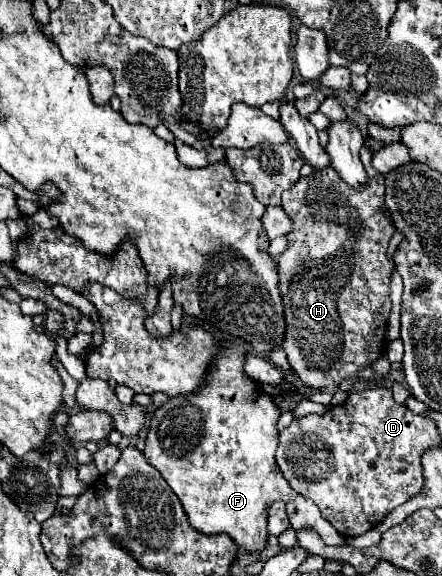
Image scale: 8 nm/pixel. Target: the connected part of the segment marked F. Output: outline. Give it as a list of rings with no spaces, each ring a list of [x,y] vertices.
[[[220,342],[220,354],[212,358],[212,366],[208,366],[208,374],[204,374],[204,386],[196,390],[196,394],[180,394],[176,398],[168,398],[166,404],[158,406],[158,410],[150,418],[150,428],[144,440],[144,456],[146,460],[160,470],[168,486],[180,498],[184,512],[190,524],[204,534],[220,534],[226,532],[242,550],[260,552],[266,546],[266,518],[268,506],[276,500],[286,502],[288,516],[292,520],[292,528],[314,528],[322,540],[330,546],[342,546],[344,536],[336,532],[336,528],[322,518],[318,506],[312,500],[296,494],[288,480],[282,478],[280,468],[276,466],[276,448],[278,448],[278,418],[280,408],[272,400],[272,396],[264,394],[260,384],[246,374],[246,348],[234,342]]]

